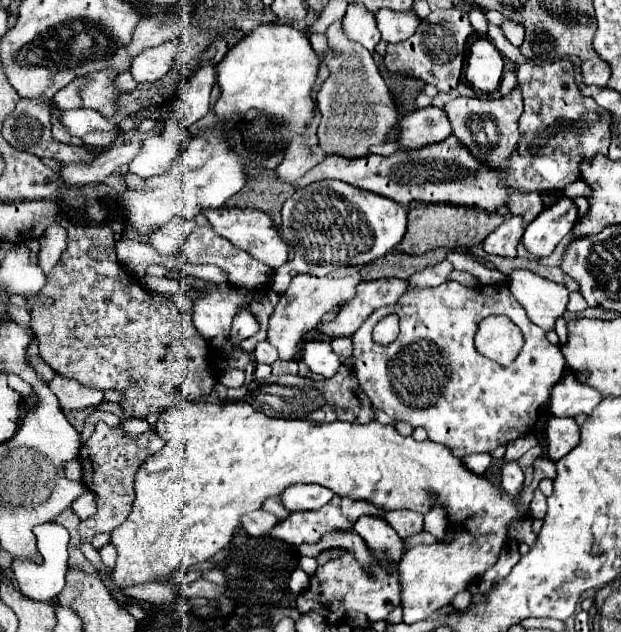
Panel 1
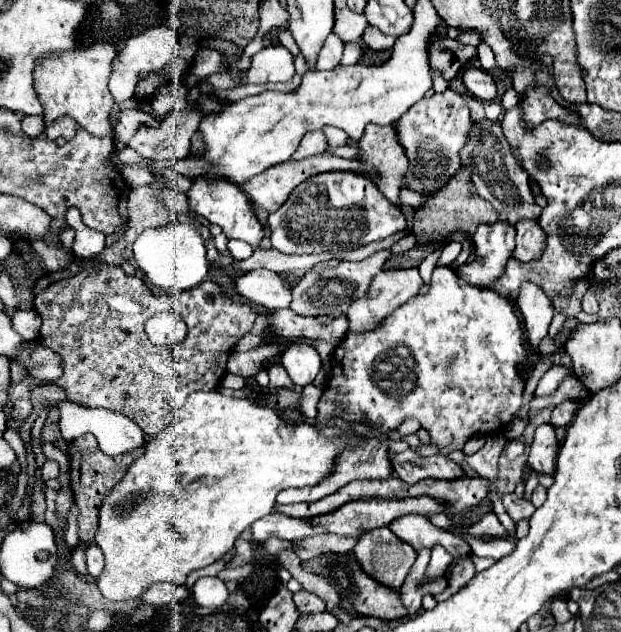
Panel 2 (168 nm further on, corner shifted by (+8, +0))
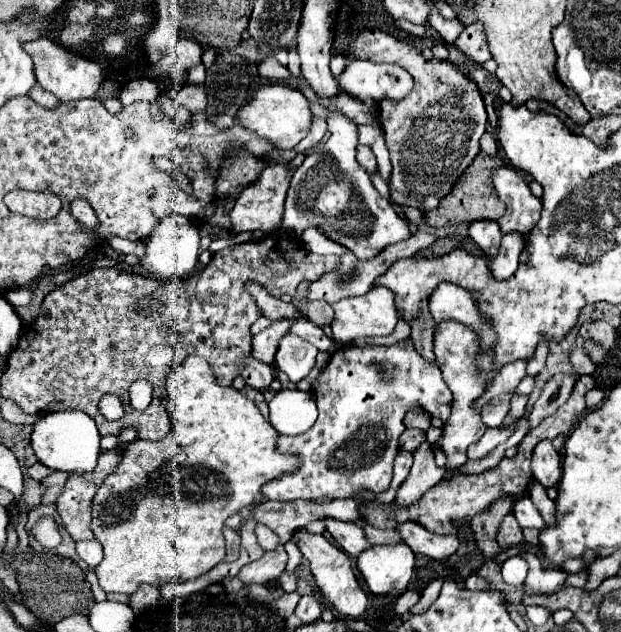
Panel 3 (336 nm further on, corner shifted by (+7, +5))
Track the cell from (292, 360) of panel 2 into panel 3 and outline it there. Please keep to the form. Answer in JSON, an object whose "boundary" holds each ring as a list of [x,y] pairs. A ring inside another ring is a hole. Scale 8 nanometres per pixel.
{"boundary":[[[285,335],[279,341],[275,363],[279,371],[287,373],[291,383],[299,383],[313,369],[315,357],[317,357],[317,349],[313,349],[313,345],[309,345],[307,341],[301,341],[299,337]]]}

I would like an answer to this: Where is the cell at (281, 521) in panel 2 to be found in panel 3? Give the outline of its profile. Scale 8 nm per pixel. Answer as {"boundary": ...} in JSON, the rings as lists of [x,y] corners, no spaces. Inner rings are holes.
{"boundary":[[[323,517],[321,521],[325,523],[325,529],[333,537],[333,541],[351,557],[357,557],[357,553],[361,553],[361,549],[369,547],[369,543],[363,535],[363,529],[357,523],[339,521],[333,517]]]}

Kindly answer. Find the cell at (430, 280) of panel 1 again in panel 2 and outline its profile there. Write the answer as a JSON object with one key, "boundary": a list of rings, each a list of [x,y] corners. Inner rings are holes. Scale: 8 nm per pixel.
{"boundary":[[[410,268],[410,270],[384,270],[384,272],[376,274],[376,278],[372,280],[372,286],[368,290],[368,294],[364,298],[352,302],[352,306],[346,312],[348,332],[350,334],[364,334],[364,332],[374,330],[398,306],[402,306],[404,302],[408,302],[410,298],[414,298],[420,292],[420,288],[422,288],[422,278],[420,278],[420,272],[416,268]]]}

